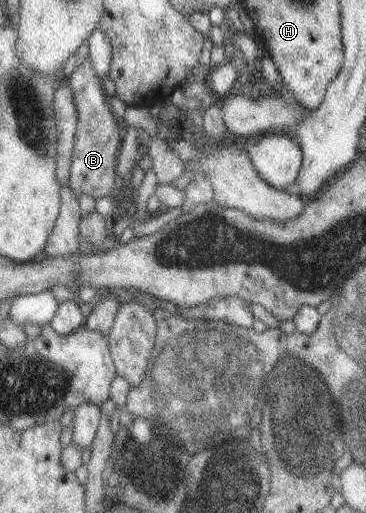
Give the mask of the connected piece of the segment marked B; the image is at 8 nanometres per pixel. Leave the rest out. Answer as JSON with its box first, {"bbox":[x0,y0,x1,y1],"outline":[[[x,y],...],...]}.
{"bbox":[65,59,123,199],"outline":[[[88,59],[76,65],[65,82],[73,94],[77,116],[66,184],[77,198],[83,193],[93,199],[116,197],[119,178],[115,174],[115,154],[119,151],[123,134],[122,122],[111,112],[109,99],[101,88],[101,78],[95,75]]]}

